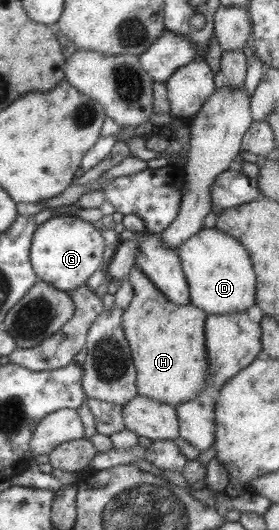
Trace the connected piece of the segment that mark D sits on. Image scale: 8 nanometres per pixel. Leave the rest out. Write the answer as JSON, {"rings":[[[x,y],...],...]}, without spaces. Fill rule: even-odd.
{"rings":[[[204,228],[177,250],[188,282],[190,303],[207,314],[244,312],[256,304],[256,277],[246,249],[234,237],[214,228]]]}

